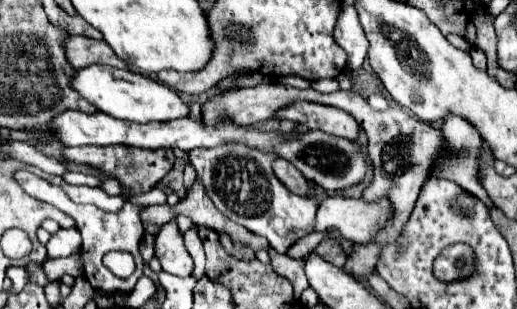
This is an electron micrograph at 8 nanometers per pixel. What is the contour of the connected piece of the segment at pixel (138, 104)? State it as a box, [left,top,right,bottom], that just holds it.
[69,66,189,122]

